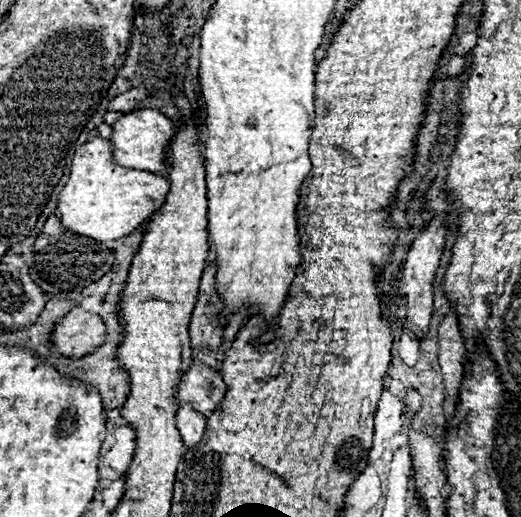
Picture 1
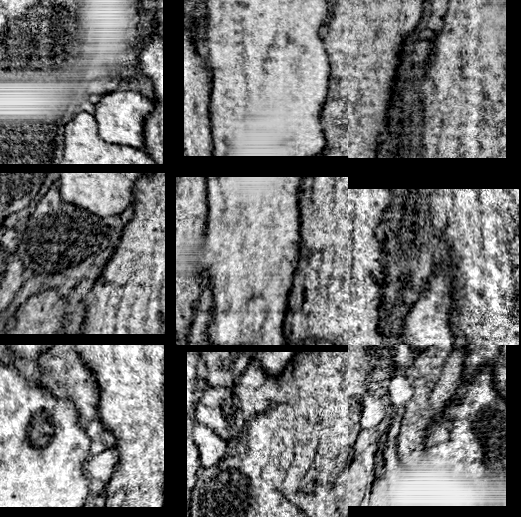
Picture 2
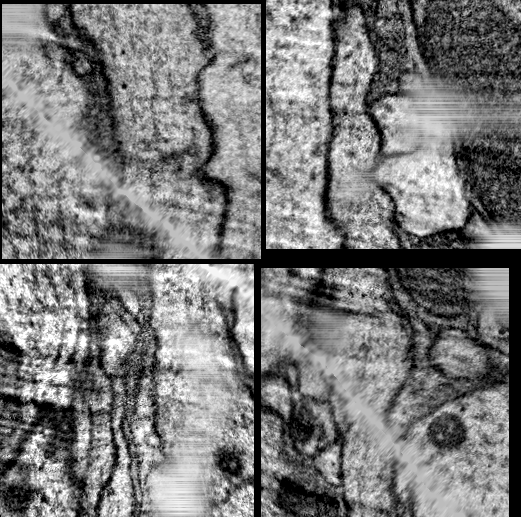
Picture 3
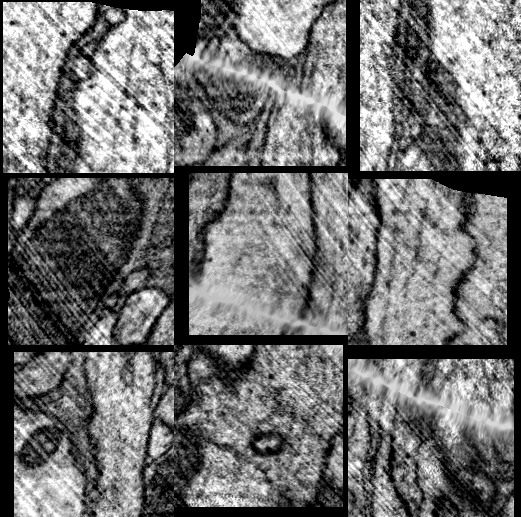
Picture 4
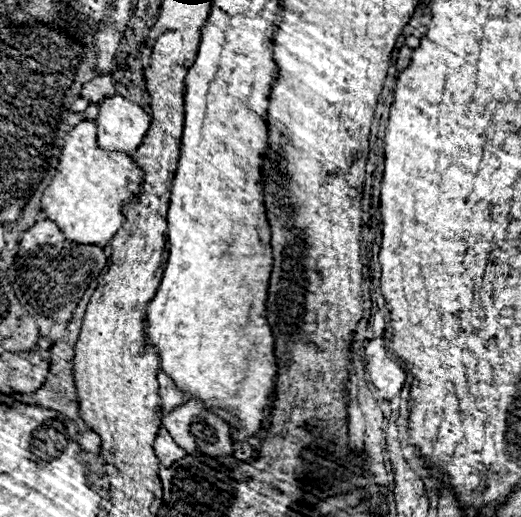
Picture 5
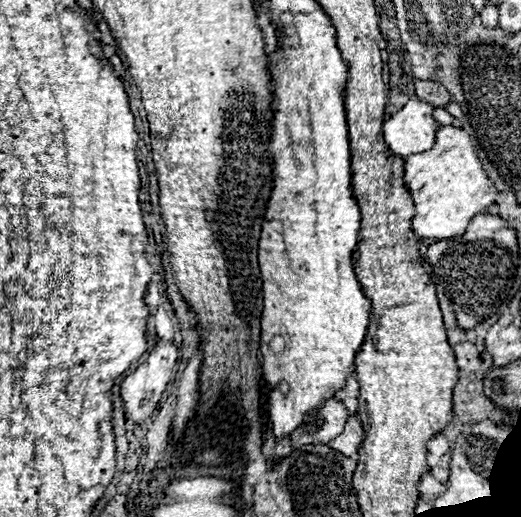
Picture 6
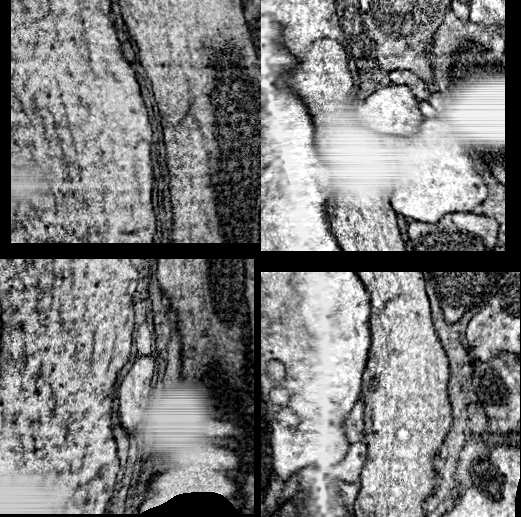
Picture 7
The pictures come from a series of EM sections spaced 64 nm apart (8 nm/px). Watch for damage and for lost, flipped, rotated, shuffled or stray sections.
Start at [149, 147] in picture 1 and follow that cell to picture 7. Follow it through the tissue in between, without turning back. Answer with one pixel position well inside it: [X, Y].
[391, 112]

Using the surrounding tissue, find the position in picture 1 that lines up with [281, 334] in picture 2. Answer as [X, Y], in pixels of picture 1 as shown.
[281, 322]

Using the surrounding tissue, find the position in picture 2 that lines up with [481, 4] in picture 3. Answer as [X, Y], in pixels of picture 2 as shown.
[19, 17]

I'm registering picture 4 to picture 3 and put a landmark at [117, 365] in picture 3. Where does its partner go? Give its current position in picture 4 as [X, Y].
[414, 366]

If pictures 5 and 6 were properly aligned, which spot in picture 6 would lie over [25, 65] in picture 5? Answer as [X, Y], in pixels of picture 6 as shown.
[490, 69]

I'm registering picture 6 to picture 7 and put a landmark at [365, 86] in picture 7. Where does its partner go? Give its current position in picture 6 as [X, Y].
[398, 98]

